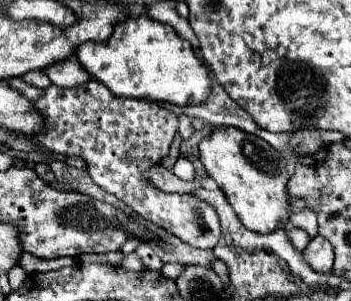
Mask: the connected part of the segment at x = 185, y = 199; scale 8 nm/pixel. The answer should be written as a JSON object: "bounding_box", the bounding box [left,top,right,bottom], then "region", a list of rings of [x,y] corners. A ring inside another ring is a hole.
{"bounding_box":[31,80,221,250],"region":[[[97,80],[75,88],[49,86],[39,100],[33,100],[33,106],[43,118],[43,132],[33,134],[31,140],[49,152],[85,160],[85,170],[91,180],[105,192],[117,196],[143,220],[167,230],[189,246],[203,250],[215,248],[221,236],[215,208],[205,204],[205,200],[197,200],[193,194],[167,194],[143,176],[167,158],[179,124],[175,112],[151,100],[117,98]]]}

